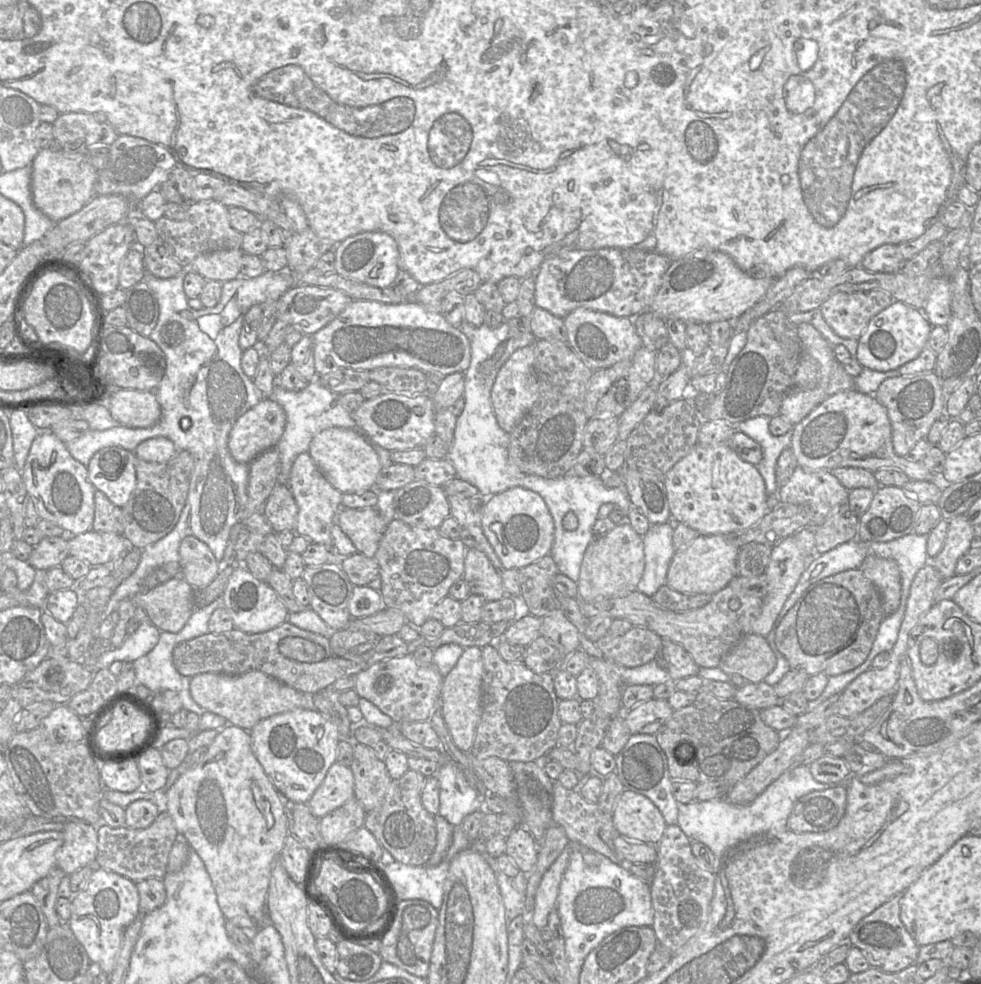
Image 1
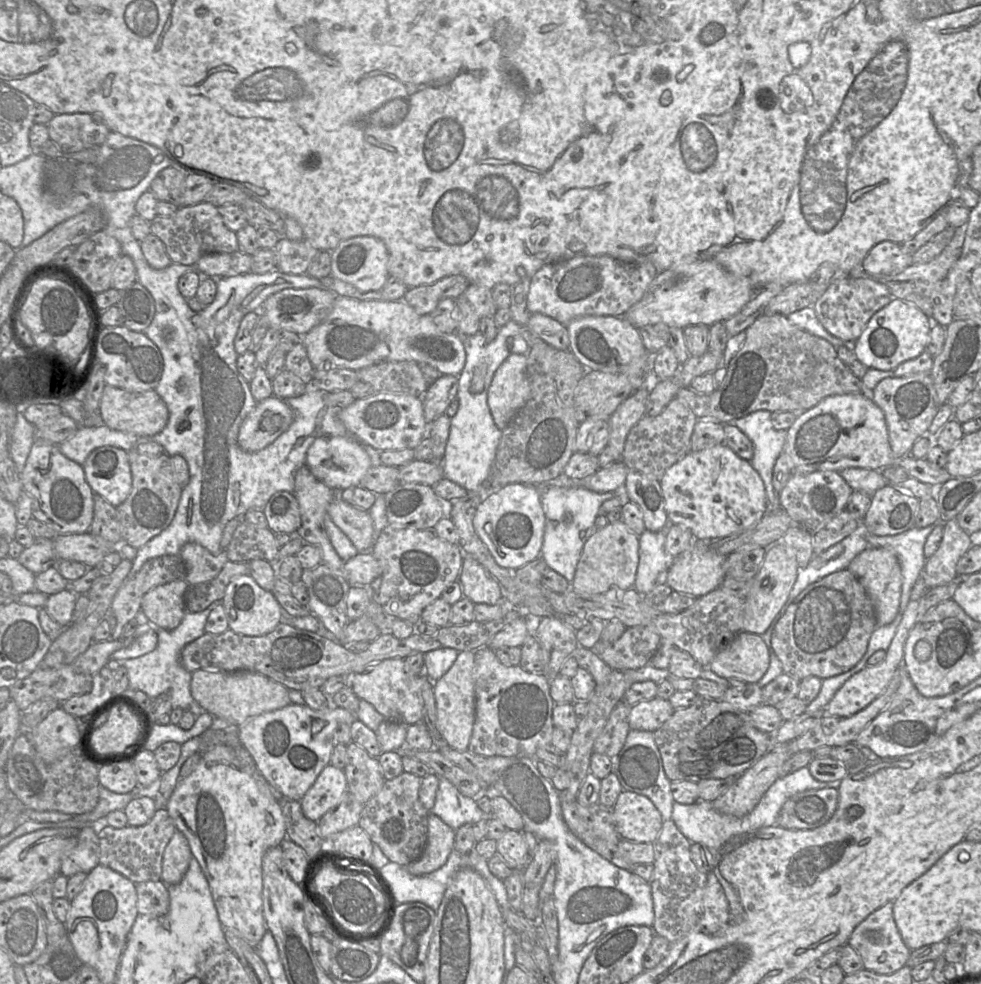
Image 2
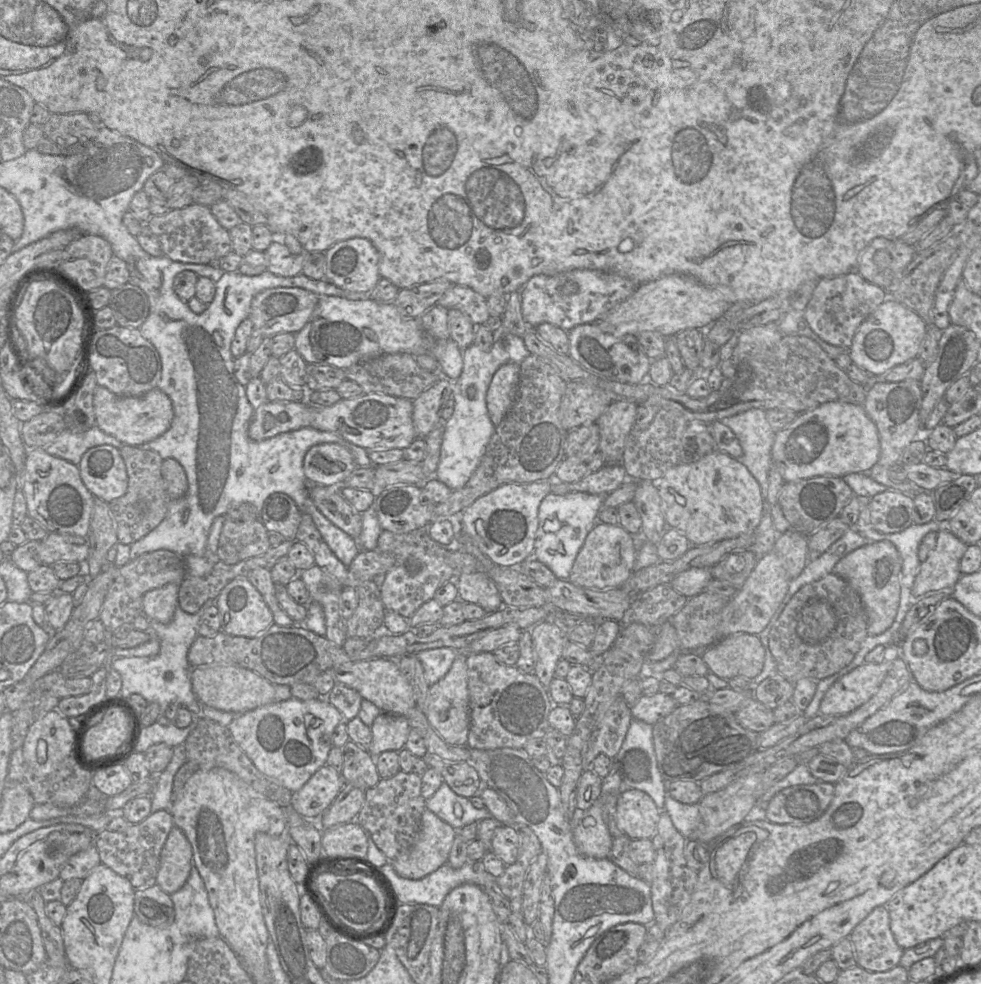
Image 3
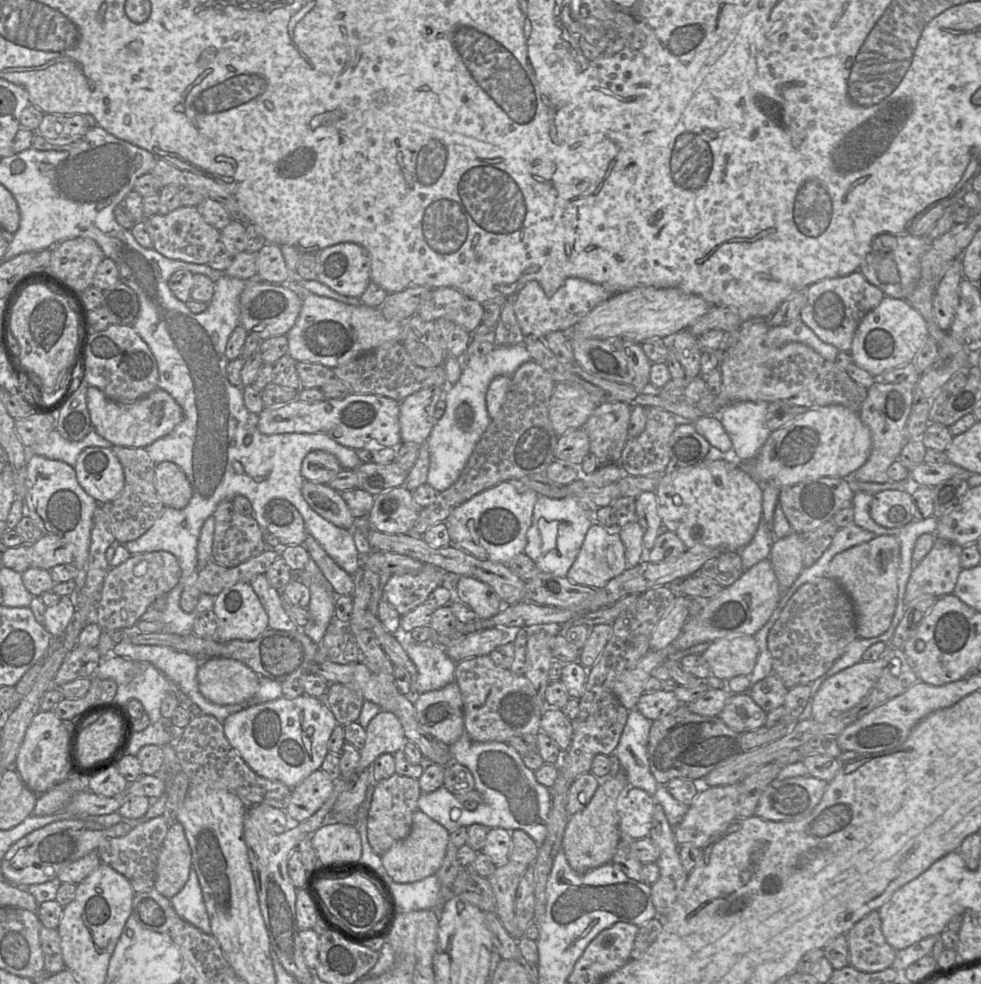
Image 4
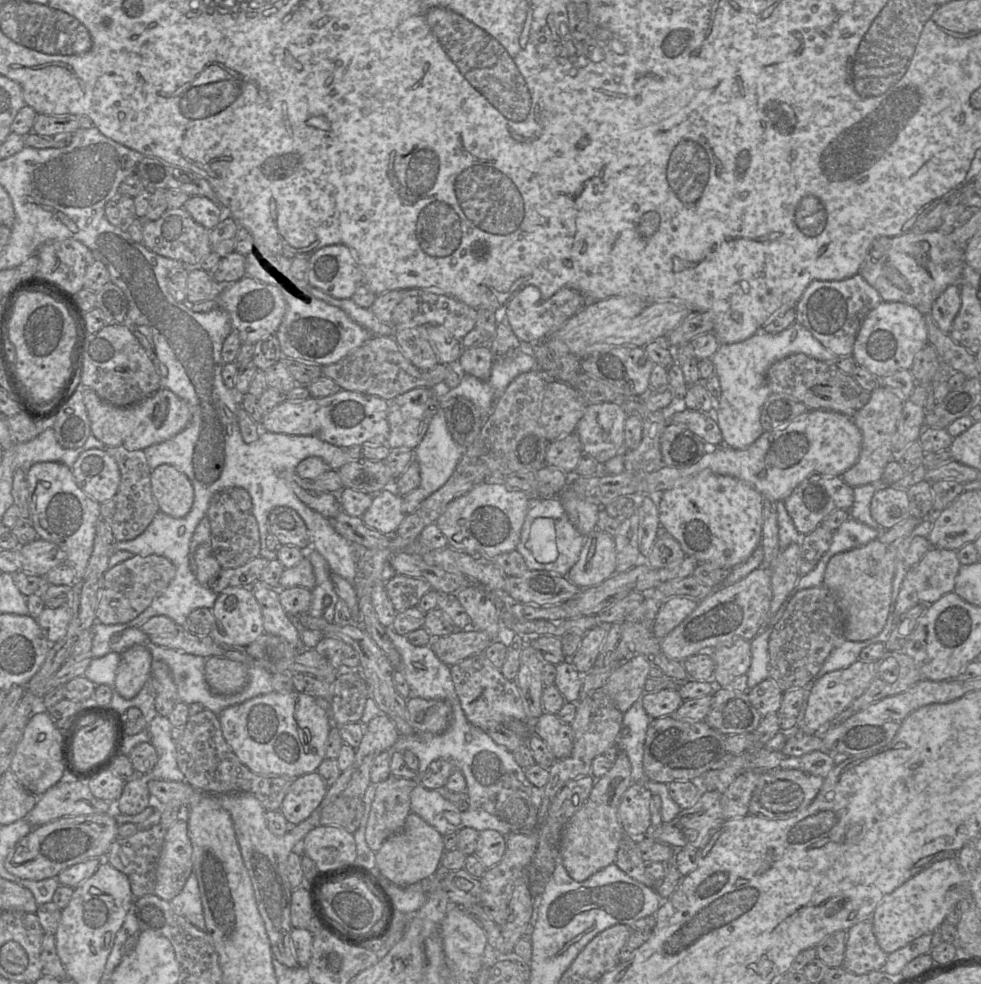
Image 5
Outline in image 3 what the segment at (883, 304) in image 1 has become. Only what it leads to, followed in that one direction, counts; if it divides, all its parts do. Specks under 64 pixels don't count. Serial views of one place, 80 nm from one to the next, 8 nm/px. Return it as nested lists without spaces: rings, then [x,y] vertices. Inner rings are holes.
[[[858,272],[819,280],[804,310],[810,328],[825,342],[850,349],[860,325],[887,299],[887,292],[869,283]]]

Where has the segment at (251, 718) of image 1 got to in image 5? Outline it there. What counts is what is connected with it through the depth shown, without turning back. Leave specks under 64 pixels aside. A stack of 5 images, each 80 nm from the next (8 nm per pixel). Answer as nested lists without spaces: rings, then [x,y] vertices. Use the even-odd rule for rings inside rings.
[[[207,658],[205,680],[213,693],[232,695],[240,692],[246,686],[248,666],[226,658]]]

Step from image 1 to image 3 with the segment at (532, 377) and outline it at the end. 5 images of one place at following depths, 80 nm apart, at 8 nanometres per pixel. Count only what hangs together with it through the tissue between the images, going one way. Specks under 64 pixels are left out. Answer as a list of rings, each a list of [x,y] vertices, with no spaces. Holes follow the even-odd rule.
[[[507,363],[493,375],[486,394],[486,405],[492,424],[496,427],[511,409],[520,379],[520,365]]]

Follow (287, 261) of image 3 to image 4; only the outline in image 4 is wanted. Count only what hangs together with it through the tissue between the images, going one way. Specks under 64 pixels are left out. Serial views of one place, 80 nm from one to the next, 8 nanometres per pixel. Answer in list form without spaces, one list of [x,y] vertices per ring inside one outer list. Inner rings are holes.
[[[266,243],[256,253],[256,266],[257,276],[265,282],[281,284],[291,278],[281,247],[275,243]]]

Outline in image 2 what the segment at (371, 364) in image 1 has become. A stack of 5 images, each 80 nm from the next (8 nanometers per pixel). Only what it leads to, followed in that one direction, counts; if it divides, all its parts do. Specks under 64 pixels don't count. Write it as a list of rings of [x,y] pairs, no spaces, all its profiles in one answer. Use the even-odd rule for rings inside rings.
[[[336,296],[328,315],[301,342],[315,370],[345,368],[358,371],[386,361],[414,361],[436,368],[442,375],[458,376],[466,363],[462,337],[441,331],[429,314],[420,315],[401,300],[358,300]]]

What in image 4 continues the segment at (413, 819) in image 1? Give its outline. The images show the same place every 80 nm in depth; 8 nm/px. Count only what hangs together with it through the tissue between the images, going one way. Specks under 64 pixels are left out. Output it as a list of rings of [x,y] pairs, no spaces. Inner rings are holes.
[[[397,773],[374,784],[367,817],[367,838],[375,853],[382,856],[394,844],[404,840],[409,835],[412,818],[418,810],[417,802],[421,793],[417,779]]]

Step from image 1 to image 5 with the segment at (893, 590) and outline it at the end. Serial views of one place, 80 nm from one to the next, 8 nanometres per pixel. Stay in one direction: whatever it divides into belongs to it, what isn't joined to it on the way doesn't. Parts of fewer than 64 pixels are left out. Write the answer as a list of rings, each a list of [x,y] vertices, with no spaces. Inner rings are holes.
[[[909,517],[885,529],[879,537],[864,546],[835,554],[828,561],[823,585],[835,596],[843,616],[844,637],[864,641],[878,635],[884,628],[891,606],[892,581],[899,544],[911,534],[922,519]]]

